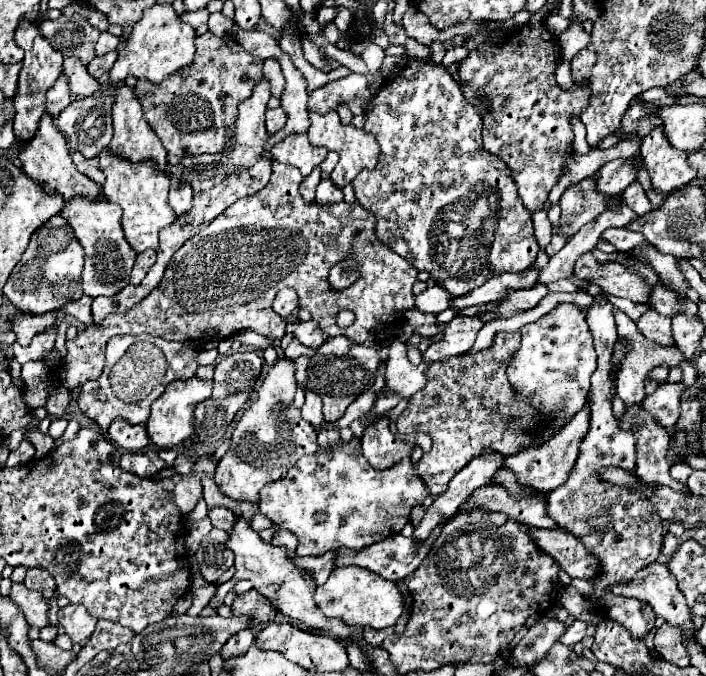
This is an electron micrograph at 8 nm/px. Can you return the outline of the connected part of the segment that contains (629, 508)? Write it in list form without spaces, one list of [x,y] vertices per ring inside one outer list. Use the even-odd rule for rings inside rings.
[[[606,293],[594,295],[592,305],[586,309],[586,323],[594,337],[594,347],[598,353],[598,367],[592,373],[592,387],[590,387],[590,429],[580,445],[578,461],[568,477],[558,489],[548,495],[546,513],[560,529],[572,533],[582,541],[590,555],[598,561],[598,575],[590,581],[594,593],[592,599],[600,603],[600,613],[606,619],[612,619],[626,627],[634,639],[642,639],[648,629],[654,627],[654,611],[648,603],[640,599],[628,599],[622,595],[614,595],[610,589],[616,583],[628,583],[634,575],[644,569],[646,565],[654,563],[660,555],[664,523],[658,519],[656,509],[648,507],[648,501],[642,495],[628,491],[626,487],[612,487],[598,479],[598,467],[620,467],[626,471],[634,471],[636,465],[636,439],[630,433],[622,431],[618,421],[612,415],[612,373],[610,373],[610,357],[612,357],[612,343],[616,341],[616,323],[612,313],[612,303],[608,301]]]

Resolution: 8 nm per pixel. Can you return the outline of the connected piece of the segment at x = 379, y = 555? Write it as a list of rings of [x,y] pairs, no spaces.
[[[450,519],[442,521],[440,525],[436,525],[434,531],[430,533],[430,537],[428,537],[422,545],[418,545],[414,537],[404,537],[404,535],[396,533],[396,535],[390,535],[390,537],[386,537],[386,539],[382,539],[382,541],[370,545],[370,547],[364,547],[364,549],[360,549],[360,551],[354,551],[354,549],[348,549],[348,547],[340,547],[340,549],[336,549],[334,565],[336,565],[336,567],[360,565],[360,567],[364,567],[364,569],[368,569],[368,571],[374,571],[376,575],[380,575],[380,577],[384,577],[384,579],[390,579],[390,581],[404,579],[404,577],[410,575],[416,567],[420,567],[420,563],[426,559],[426,555],[428,555],[428,551],[430,551],[430,547],[432,547],[434,539],[440,535],[442,527],[444,527],[448,521],[450,521]]]

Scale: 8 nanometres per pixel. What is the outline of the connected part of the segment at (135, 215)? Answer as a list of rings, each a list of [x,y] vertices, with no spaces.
[[[108,147],[102,149],[98,159],[100,159],[100,169],[106,175],[106,183],[102,187],[106,197],[122,207],[122,229],[124,229],[126,241],[138,253],[146,251],[148,247],[156,249],[158,231],[176,219],[174,211],[166,203],[170,179],[158,169],[158,163],[154,159],[144,159],[140,163],[132,163],[130,159],[120,157],[118,153],[110,151]]]

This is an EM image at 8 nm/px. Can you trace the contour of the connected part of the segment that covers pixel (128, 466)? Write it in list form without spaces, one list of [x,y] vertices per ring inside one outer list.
[[[150,451],[150,453],[124,453],[120,457],[120,467],[128,473],[134,473],[136,477],[152,477],[156,475],[156,471],[164,469],[164,461],[160,459],[158,451]]]

